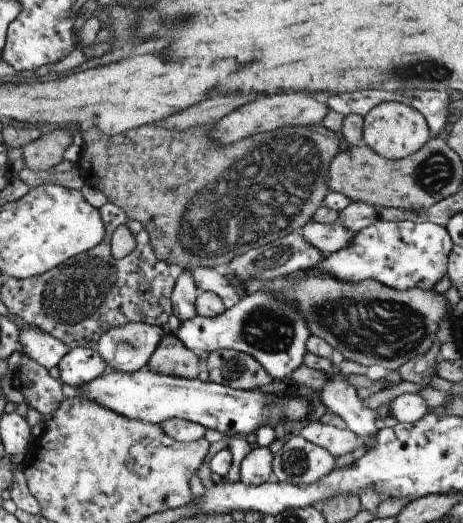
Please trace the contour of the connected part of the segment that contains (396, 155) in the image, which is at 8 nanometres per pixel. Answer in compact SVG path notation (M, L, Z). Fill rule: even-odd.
M387 101L378 104L364 116L364 139L375 152L388 159L404 159L428 143L433 132L428 125L426 116L413 105L401 101Z

